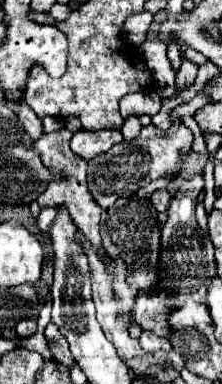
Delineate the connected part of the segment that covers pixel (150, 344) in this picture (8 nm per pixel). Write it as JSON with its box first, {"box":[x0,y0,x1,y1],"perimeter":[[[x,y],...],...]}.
{"box":[140,332,172,352],"perimeter":[[[142,332],[142,336],[140,336],[140,346],[142,346],[142,350],[146,350],[146,352],[158,352],[158,350],[172,350],[172,346],[170,346],[170,342],[166,340],[166,338],[158,338],[158,336],[154,336],[152,332]]]}

